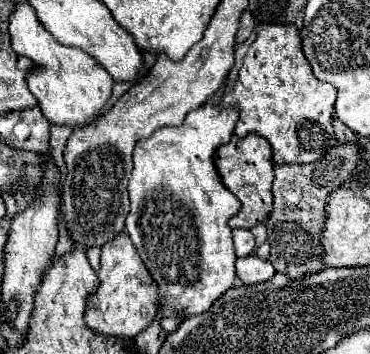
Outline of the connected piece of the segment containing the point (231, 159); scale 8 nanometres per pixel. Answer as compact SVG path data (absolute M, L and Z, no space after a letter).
M250 133L242 139L238 139L236 135L222 147L218 147L216 155L214 155L214 165L216 171L222 179L222 183L240 199L242 207L240 211L230 219L230 227L242 227L242 229L252 229L254 225L264 223L264 219L270 215L272 211L272 181L274 181L274 173L272 173L272 149L270 143L256 135Z

